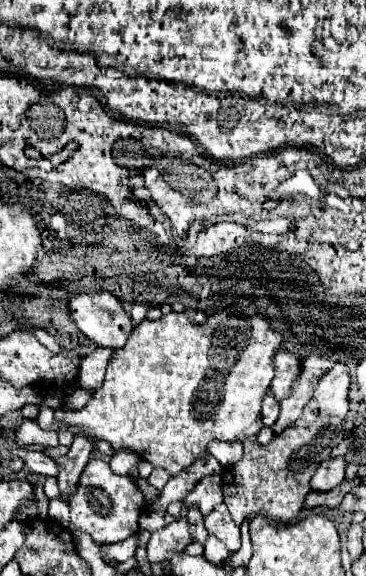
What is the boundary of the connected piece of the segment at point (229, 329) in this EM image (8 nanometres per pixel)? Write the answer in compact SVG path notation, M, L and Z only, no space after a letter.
M223 288L219 312L209 316L205 322L193 324L184 313L174 311L161 319L143 320L133 328L127 344L113 352L105 372L105 382L93 392L85 408L79 412L55 408L55 418L91 438L107 440L113 446L113 452L133 452L153 468L163 468L175 476L183 468L191 466L195 458L207 454L213 440L255 440L263 428L259 422L261 402L273 380L273 356L275 348L281 346L283 336L275 332L275 316L263 316L263 306L257 304L257 294L255 300L251 294L251 302L245 302L239 296L231 296L229 288Z

